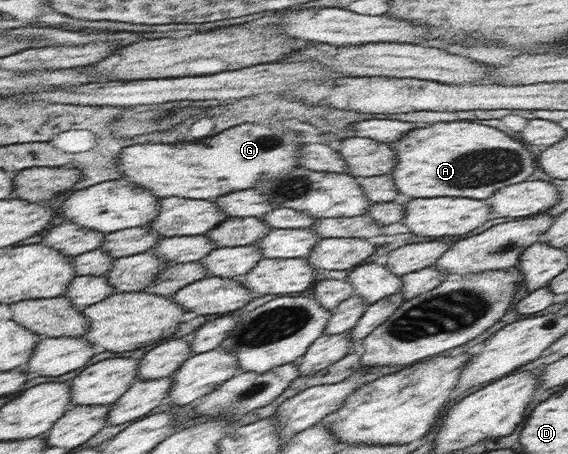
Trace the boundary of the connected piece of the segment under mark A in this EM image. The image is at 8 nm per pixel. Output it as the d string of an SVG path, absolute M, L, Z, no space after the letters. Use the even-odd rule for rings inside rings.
M470 120L438 121L428 127L412 128L398 141L391 144L398 161L392 178L400 194L410 198L468 197L486 199L494 195L500 187L522 183L535 172L538 166L536 157L523 141L516 140L506 133Z

